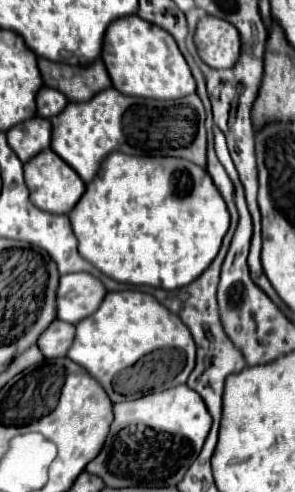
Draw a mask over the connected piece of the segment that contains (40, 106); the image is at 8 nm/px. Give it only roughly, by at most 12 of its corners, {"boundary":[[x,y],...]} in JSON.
{"boundary":[[40,88],[36,114],[52,118],[60,114],[68,100],[54,88]]}

